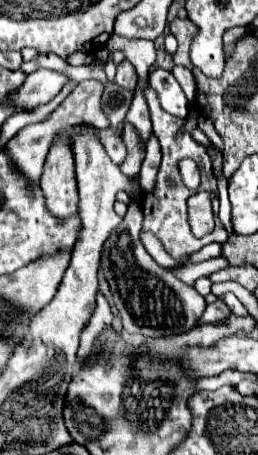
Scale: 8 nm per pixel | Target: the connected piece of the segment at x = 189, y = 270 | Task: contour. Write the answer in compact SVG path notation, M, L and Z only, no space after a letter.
M219 255L219 257L213 257L213 259L207 259L207 261L201 261L201 263L189 263L189 265L179 265L179 267L173 267L169 269L171 273L177 275L177 279L181 279L183 283L187 285L193 285L199 277L203 275L209 275L209 273L215 273L219 269L225 269L229 265L229 261Z

